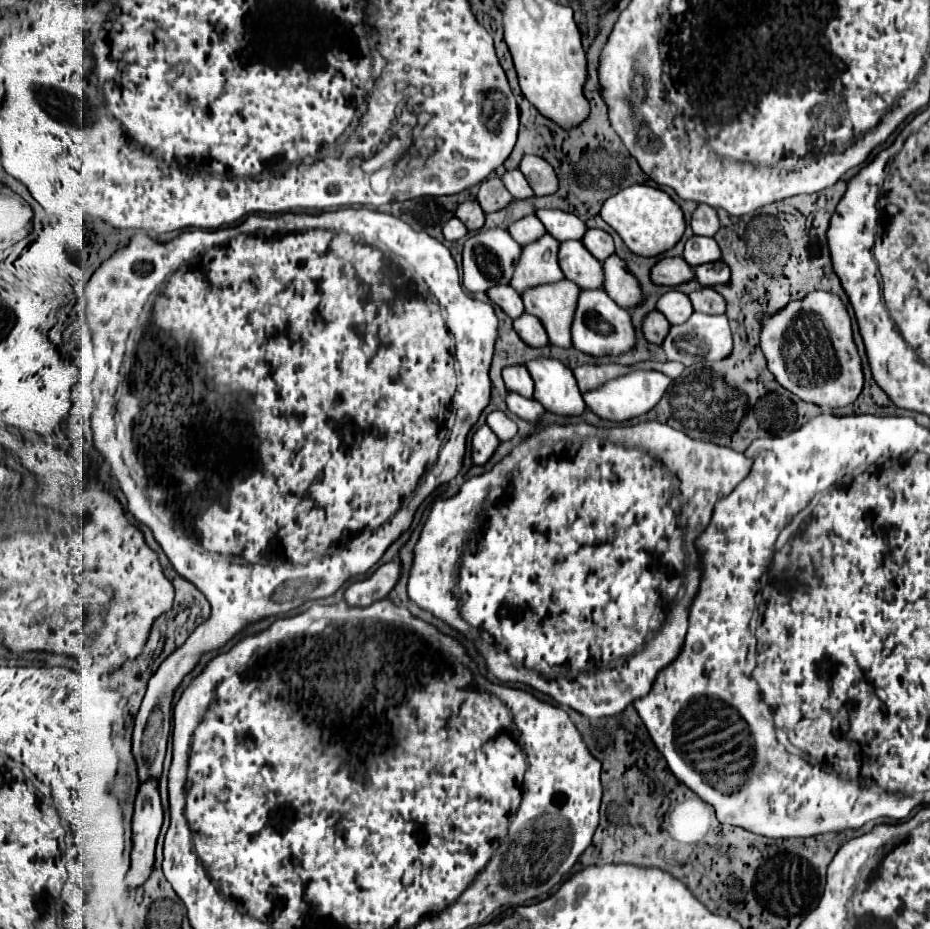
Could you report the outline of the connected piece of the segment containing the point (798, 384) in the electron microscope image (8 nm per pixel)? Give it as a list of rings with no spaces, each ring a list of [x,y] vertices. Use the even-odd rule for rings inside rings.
[[[809,293],[805,299],[793,301],[779,313],[765,317],[761,327],[761,349],[767,357],[767,367],[775,375],[775,379],[787,391],[795,393],[799,399],[807,403],[815,403],[819,407],[845,407],[851,405],[863,389],[863,371],[857,347],[853,343],[851,317],[841,299],[833,293]]]

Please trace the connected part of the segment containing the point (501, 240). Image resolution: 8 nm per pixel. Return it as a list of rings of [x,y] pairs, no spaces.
[[[503,229],[477,231],[465,241],[465,247],[463,247],[463,285],[465,289],[469,285],[471,293],[479,293],[479,291],[485,293],[493,285],[509,285],[519,255],[521,255],[521,245],[513,241],[509,231],[503,231]]]

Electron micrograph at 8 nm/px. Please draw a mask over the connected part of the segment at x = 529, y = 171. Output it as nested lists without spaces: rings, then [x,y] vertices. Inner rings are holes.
[[[537,155],[523,157],[523,161],[519,165],[519,171],[525,175],[527,183],[531,185],[531,189],[539,197],[553,195],[557,191],[557,187],[559,187],[559,181],[557,181],[557,175],[555,175],[553,167],[545,159],[541,159]]]

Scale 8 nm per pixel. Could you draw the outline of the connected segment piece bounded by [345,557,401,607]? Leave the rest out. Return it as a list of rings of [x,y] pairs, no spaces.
[[[395,557],[393,561],[381,565],[371,577],[355,581],[345,591],[345,601],[353,607],[367,607],[379,599],[385,599],[399,581],[399,575],[401,575],[401,559]]]

